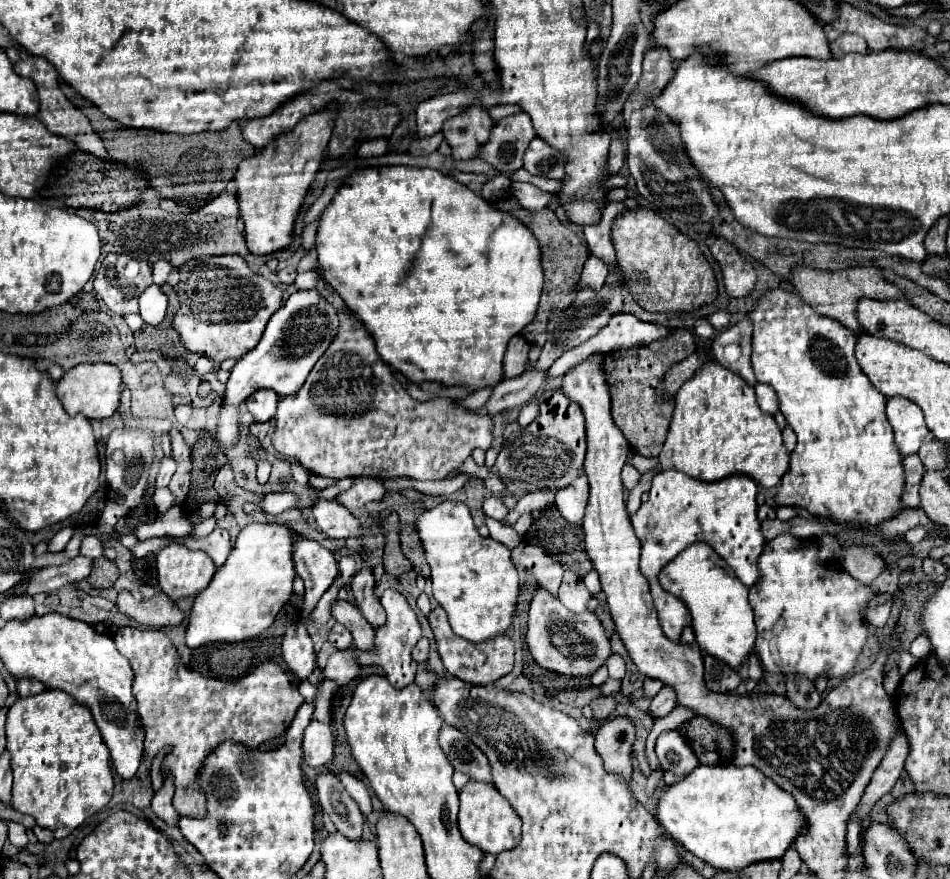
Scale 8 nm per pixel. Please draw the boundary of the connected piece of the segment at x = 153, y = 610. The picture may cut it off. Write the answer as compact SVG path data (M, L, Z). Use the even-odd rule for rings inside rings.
M122 590L116 602L118 610L126 616L138 620L140 624L148 626L176 626L184 620L184 612L170 600L166 594L156 594L150 600L134 600L128 590Z

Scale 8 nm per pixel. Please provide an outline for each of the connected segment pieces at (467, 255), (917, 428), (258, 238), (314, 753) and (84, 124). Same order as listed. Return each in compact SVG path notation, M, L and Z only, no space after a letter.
M382 166L368 168L352 174L336 192L330 206L320 216L320 226L316 234L318 250L318 272L322 278L342 296L346 306L358 314L368 332L372 334L380 358L396 372L404 374L410 382L420 384L424 380L440 382L444 386L466 386L470 392L480 388L494 388L502 378L502 358L512 336L520 334L526 324L530 324L538 312L538 302L542 294L542 252L538 238L530 234L530 228L518 218L494 208L480 195L476 196L468 186L456 182L454 178L432 168L410 168L410 166Z
M888 398L888 422L894 428L894 440L902 456L916 454L928 434L924 414L908 398Z
M330 108L306 116L292 132L278 136L270 146L258 152L258 156L240 162L234 174L236 198L240 218L244 222L246 246L252 254L272 254L290 248L294 242L294 224L306 192L320 170L320 162L334 126L334 114L336 110Z
M312 720L304 732L304 760L312 768L322 768L334 758L334 734L330 724Z
M26 56L26 58L22 58L16 66L14 66L14 70L20 74L20 76L24 76L24 78L30 78L34 84L36 84L36 90L38 90L38 94L40 94L40 112L38 112L38 118L40 120L44 120L44 126L52 132L52 134L58 134L58 136L64 136L64 138L68 138L68 140L72 140L76 146L80 146L84 152L90 152L90 154L94 154L94 156L98 156L98 158L104 158L104 160L110 160L110 156L108 156L108 150L106 150L106 146L104 146L104 142L100 140L100 136L96 134L96 132L90 132L90 120L80 112L80 108L76 108L76 106L72 106L66 98L64 98L64 94L60 92L60 88L58 88L58 72L56 72L56 68L48 62L48 60L44 60L44 58L40 58L40 56Z

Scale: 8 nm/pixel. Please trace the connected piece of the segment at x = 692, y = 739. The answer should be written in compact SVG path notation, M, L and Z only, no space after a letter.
M696 716L682 722L676 728L684 738L688 738L690 748L698 756L700 764L718 766L730 764L734 758L734 738L730 730L712 722L706 716Z

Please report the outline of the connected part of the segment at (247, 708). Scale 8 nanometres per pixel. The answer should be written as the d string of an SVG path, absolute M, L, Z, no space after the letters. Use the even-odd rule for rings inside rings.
M120 628L114 642L130 660L136 676L132 692L146 730L144 748L148 752L148 764L162 746L172 746L172 752L162 764L170 768L170 776L174 778L174 808L182 816L202 818L206 812L206 798L196 784L196 774L200 772L210 748L226 738L256 748L258 744L280 736L304 702L284 668L270 660L258 664L248 676L236 682L226 682L186 670L176 648L162 630Z

